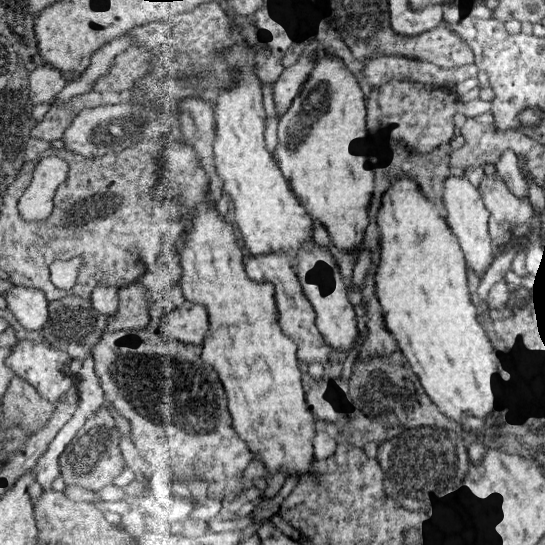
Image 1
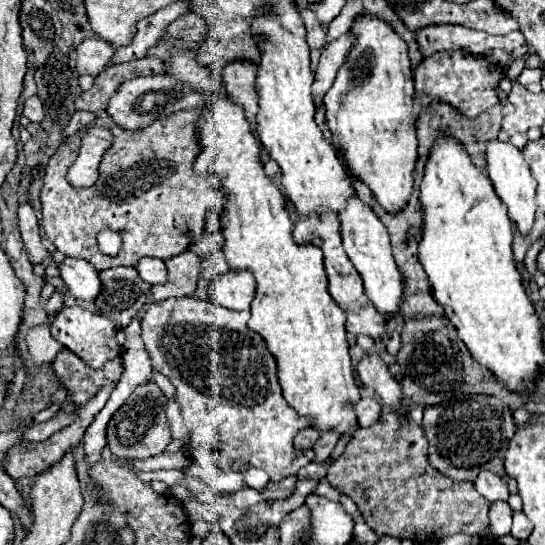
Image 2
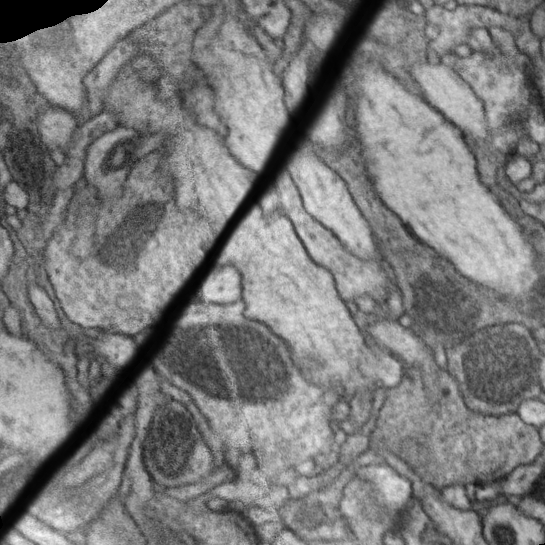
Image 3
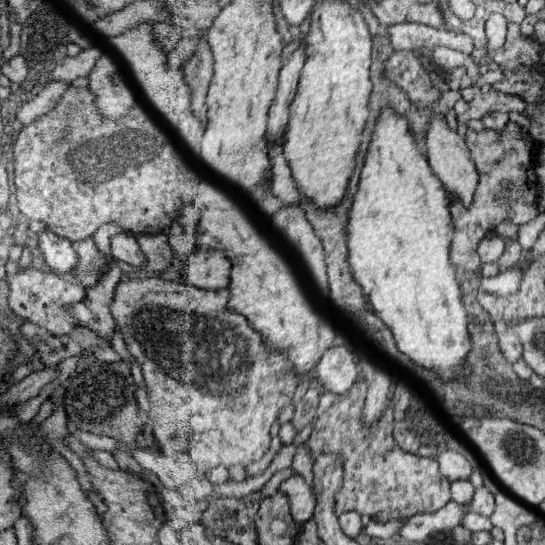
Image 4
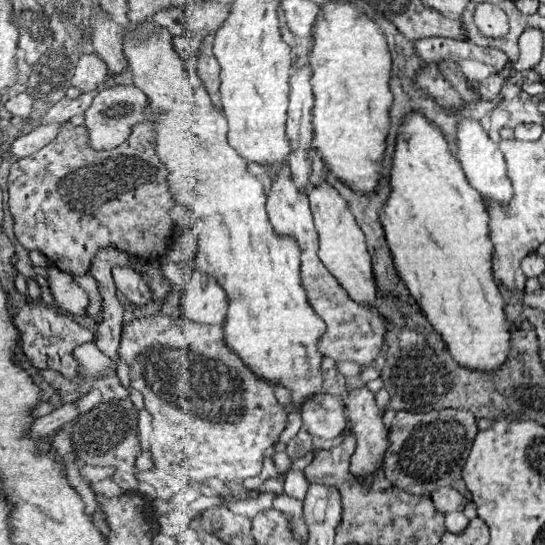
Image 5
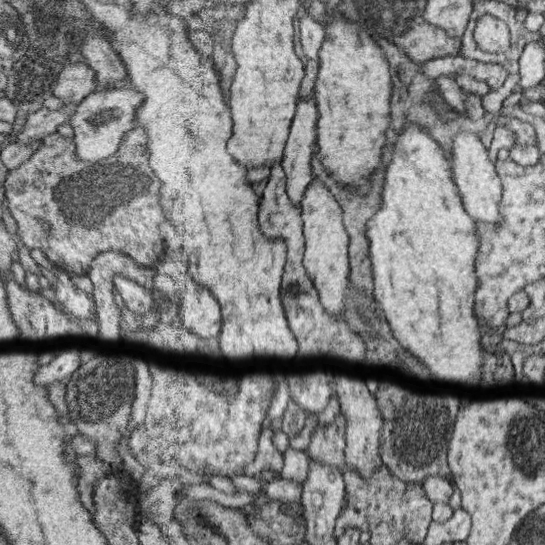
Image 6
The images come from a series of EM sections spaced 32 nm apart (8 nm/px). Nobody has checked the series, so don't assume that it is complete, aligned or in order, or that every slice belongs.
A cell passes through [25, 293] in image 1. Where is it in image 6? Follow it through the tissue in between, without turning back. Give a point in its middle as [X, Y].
[83, 306]

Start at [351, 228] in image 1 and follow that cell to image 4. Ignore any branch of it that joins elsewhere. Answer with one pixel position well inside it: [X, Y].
[331, 104]

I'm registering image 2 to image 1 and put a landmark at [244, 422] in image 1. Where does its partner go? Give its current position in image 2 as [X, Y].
[291, 391]

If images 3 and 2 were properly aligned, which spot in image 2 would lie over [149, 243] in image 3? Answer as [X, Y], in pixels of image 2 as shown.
[150, 194]

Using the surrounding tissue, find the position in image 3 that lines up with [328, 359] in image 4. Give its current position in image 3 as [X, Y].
[365, 360]

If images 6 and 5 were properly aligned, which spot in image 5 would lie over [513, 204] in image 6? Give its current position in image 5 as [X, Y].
[517, 174]

